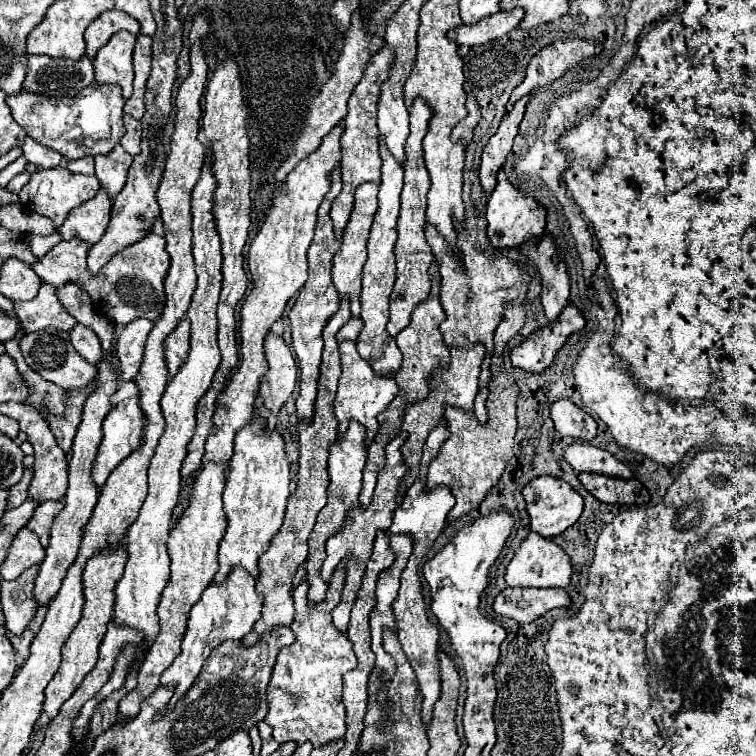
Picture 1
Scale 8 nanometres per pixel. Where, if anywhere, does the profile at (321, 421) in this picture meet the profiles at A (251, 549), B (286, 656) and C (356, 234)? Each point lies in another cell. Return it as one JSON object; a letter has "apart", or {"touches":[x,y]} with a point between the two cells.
{"A":{"touches":[272,537]},"B":{"touches":[293,607]},"C":{"touches":[349,305]}}

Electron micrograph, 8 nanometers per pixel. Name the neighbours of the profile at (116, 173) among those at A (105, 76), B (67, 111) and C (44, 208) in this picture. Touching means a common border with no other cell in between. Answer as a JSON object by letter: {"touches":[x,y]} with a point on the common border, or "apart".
{"A":"apart","B":{"touches":[107,152]},"C":{"touches":[98,180]}}

